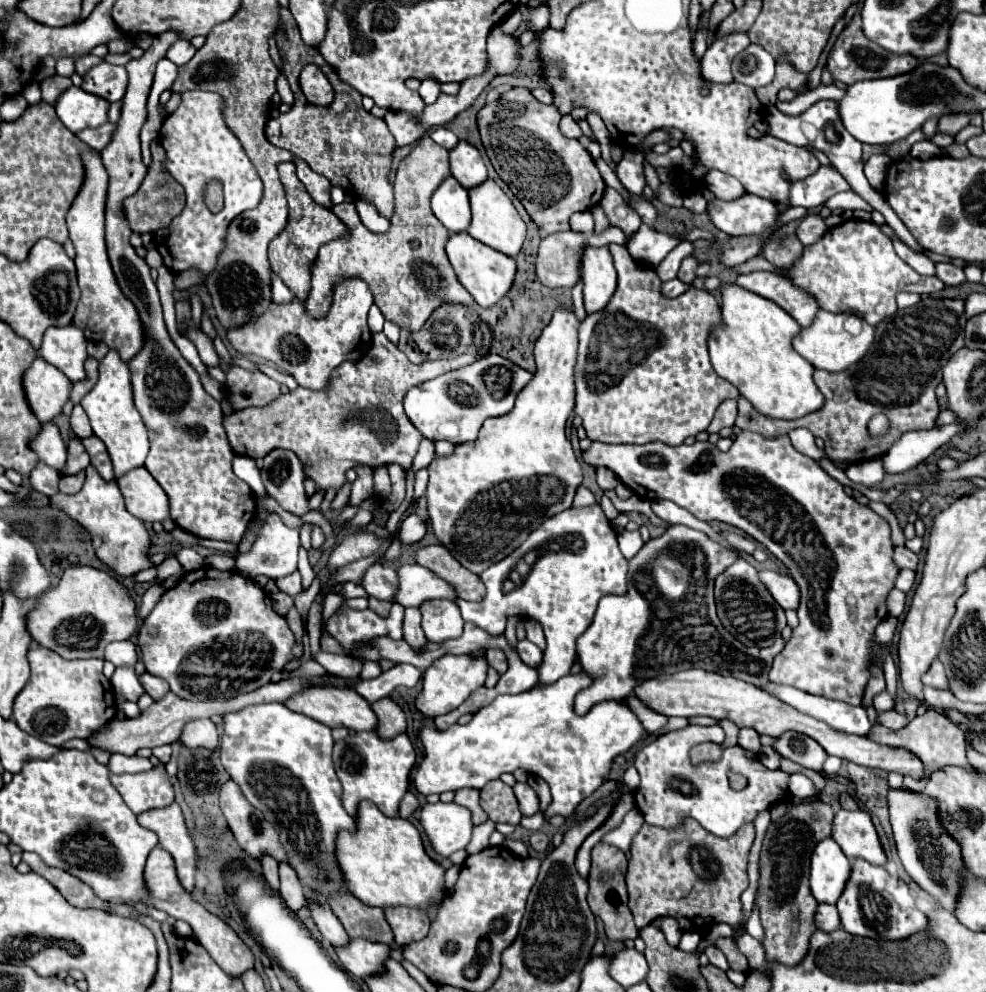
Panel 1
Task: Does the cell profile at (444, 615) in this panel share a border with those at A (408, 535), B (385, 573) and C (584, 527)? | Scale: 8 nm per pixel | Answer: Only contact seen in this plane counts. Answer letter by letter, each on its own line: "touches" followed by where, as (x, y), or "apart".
A: apart
B: apart
C: touches (460, 612)

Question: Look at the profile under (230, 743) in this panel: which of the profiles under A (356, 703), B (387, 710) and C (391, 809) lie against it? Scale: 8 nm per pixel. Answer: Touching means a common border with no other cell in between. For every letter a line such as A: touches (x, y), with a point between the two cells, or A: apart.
A: touches (308, 716)
B: apart
C: touches (341, 784)

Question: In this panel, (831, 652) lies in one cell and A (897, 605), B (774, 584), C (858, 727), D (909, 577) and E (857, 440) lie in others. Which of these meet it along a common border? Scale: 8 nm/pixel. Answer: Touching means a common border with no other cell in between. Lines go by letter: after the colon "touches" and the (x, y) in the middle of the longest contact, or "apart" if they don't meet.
A: touches (886, 602)
B: touches (797, 586)
C: touches (814, 694)
D: touches (895, 579)
E: touches (763, 435)

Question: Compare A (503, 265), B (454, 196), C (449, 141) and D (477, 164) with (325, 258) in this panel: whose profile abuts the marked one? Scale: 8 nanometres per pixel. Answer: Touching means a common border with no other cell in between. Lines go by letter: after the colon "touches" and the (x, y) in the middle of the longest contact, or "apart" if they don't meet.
A: touches (455, 271)
B: touches (433, 211)
C: touches (437, 142)
D: touches (449, 164)

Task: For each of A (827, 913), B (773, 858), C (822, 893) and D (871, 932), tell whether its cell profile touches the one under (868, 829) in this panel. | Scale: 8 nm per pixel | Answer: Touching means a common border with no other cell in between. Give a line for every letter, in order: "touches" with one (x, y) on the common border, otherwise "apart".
A: apart
B: touches (832, 825)
C: touches (841, 848)
D: touches (867, 862)

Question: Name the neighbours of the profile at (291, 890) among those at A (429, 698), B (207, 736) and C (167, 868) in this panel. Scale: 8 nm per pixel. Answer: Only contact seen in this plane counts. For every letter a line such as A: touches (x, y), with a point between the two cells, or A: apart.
A: apart
B: apart
C: apart

